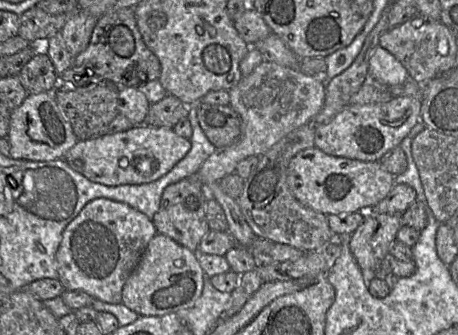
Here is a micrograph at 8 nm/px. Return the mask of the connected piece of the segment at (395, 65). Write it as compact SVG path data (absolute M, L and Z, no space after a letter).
M378 46L369 59L369 75L380 85L401 85L409 78L405 67L386 49Z

